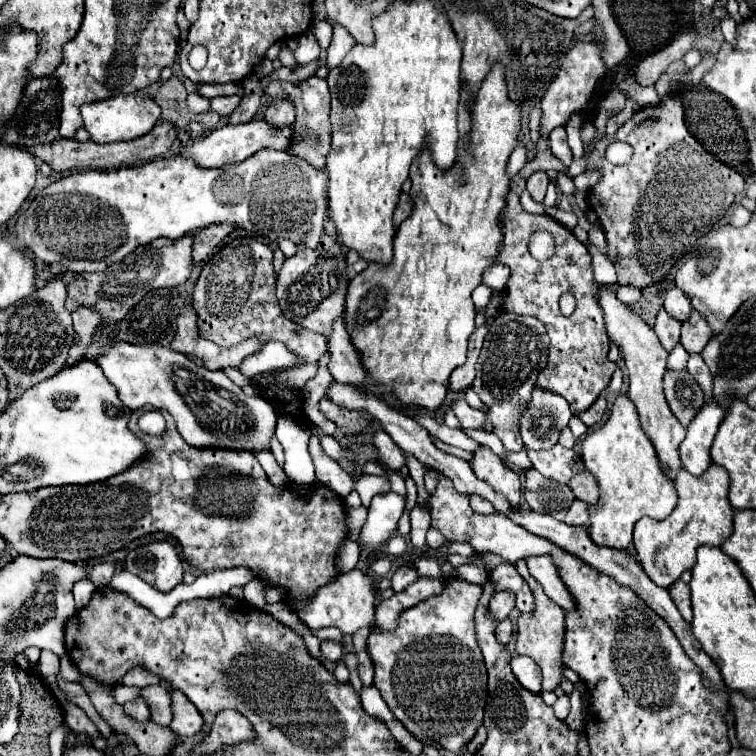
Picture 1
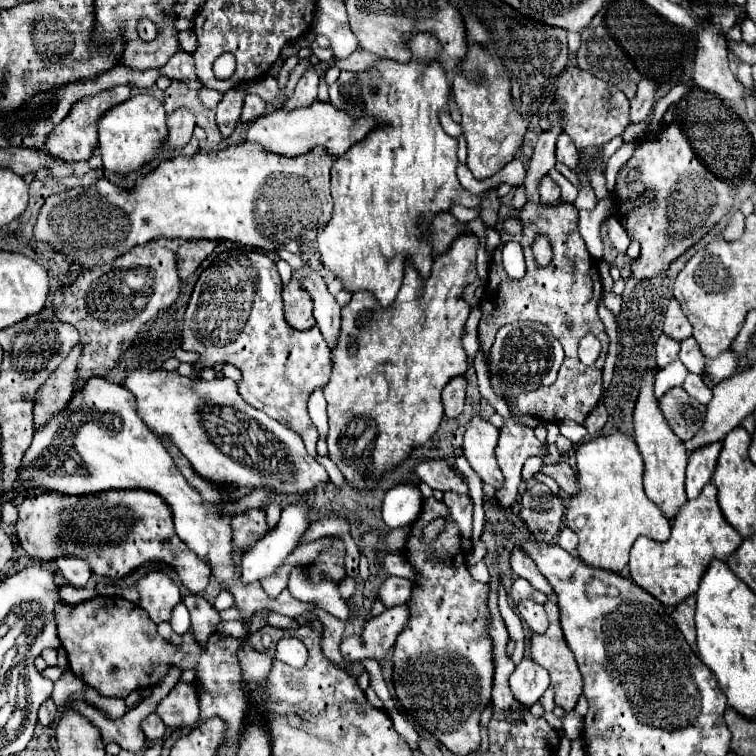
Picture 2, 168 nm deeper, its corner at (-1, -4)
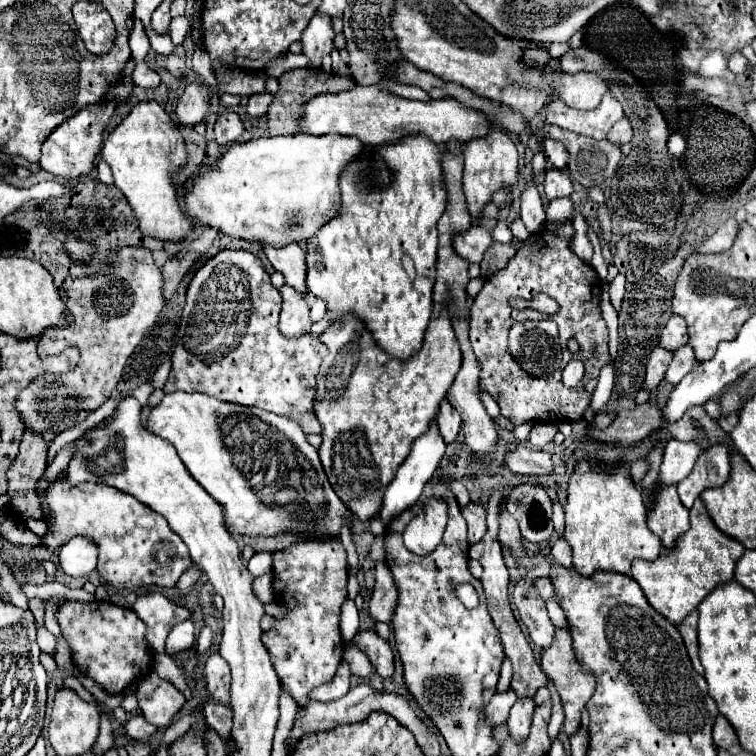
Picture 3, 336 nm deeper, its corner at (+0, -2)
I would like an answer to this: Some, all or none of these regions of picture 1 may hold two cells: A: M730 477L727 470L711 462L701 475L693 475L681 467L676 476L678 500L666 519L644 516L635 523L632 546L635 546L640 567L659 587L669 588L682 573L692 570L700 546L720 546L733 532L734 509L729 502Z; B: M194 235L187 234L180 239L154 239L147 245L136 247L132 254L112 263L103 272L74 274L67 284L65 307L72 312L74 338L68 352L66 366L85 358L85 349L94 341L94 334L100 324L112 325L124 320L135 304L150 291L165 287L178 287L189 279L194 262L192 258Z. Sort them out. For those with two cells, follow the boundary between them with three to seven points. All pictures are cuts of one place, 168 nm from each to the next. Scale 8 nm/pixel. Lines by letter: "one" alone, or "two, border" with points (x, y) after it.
A: one
B: two, border (73, 312), (80, 305), (92, 306), (98, 311), (102, 323)

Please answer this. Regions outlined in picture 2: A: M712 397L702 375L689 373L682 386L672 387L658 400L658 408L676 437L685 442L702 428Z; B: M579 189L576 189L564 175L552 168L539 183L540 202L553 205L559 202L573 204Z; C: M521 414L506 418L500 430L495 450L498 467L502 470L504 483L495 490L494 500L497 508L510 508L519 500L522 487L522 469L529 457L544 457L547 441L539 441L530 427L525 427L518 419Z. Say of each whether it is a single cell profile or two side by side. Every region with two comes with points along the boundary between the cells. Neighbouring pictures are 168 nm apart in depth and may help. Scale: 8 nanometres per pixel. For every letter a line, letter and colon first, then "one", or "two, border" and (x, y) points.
A: two, border (681, 387), (694, 398), (706, 406)
B: two, border (547, 175), (557, 184), (560, 190), (561, 201)
C: one

